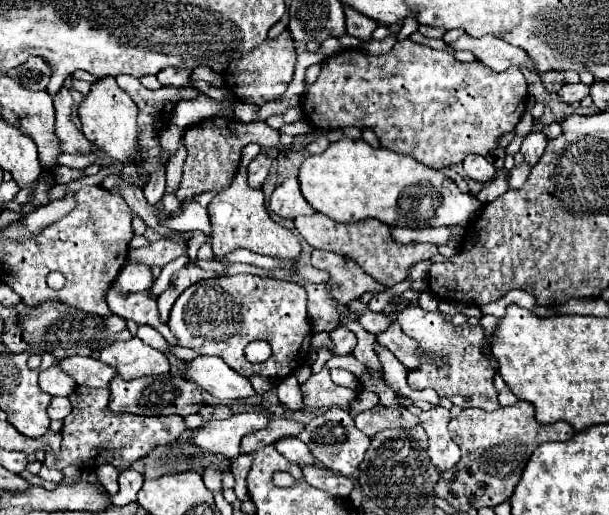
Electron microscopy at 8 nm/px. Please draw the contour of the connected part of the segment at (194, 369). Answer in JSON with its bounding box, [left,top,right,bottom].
[185,355,255,403]

